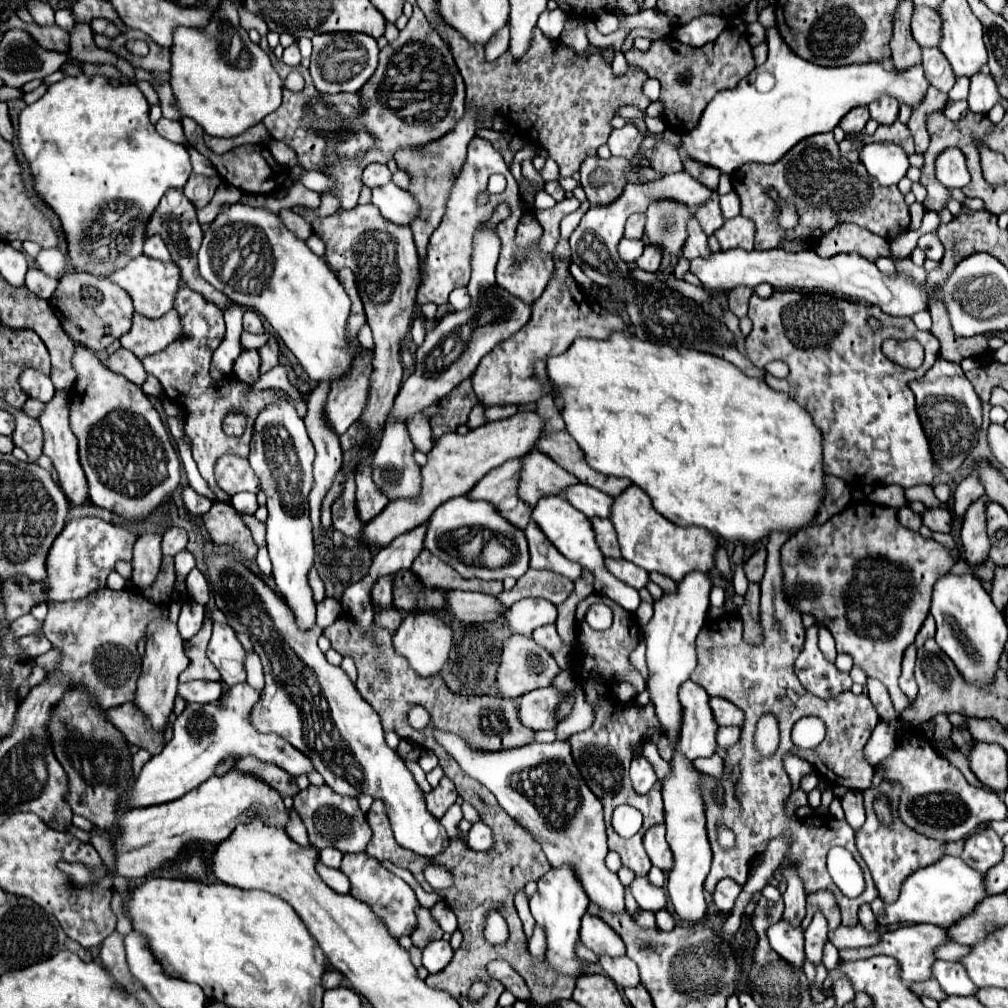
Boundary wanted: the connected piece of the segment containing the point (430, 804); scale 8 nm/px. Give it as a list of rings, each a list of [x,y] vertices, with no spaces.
[[[443,777],[439,781],[439,785],[429,795],[425,795],[425,799],[427,799],[427,809],[437,819],[441,819],[445,815],[445,811],[455,803],[457,789],[455,789],[455,785],[453,785],[453,781],[449,777]]]

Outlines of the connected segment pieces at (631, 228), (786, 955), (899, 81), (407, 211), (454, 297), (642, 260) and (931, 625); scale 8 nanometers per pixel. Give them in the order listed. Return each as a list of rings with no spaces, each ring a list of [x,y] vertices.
[[[633,213],[625,223],[625,237],[641,239],[643,237],[643,225],[645,225],[645,215],[643,213]]]
[[[779,919],[767,929],[767,937],[771,943],[771,949],[777,951],[785,961],[791,965],[801,967],[805,961],[803,953],[803,929],[793,927],[791,923],[785,923],[785,919]]]
[[[913,67],[905,73],[899,73],[895,79],[895,97],[899,103],[907,103],[909,107],[917,107],[925,97],[929,81],[923,75],[923,67]]]
[[[393,183],[371,189],[371,203],[381,211],[385,219],[401,225],[407,225],[417,213],[417,201],[413,195]]]
[[[455,289],[451,295],[449,295],[449,303],[453,305],[453,309],[465,309],[469,305],[469,293],[467,289]]]
[[[647,245],[645,253],[635,261],[635,265],[639,269],[643,269],[643,271],[657,271],[659,263],[661,263],[661,249],[659,247],[651,247],[651,245]]]
[[[931,615],[925,619],[925,623],[923,623],[921,631],[917,633],[917,639],[915,639],[915,647],[919,649],[919,647],[925,643],[925,639],[929,639],[929,637],[935,637],[935,621],[933,621],[933,617],[931,617]]]

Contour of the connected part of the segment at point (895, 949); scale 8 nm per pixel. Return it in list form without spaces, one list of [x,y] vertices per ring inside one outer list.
[[[909,925],[909,927],[901,927],[897,931],[887,931],[881,941],[877,945],[871,947],[861,947],[861,949],[841,949],[839,957],[843,961],[857,961],[857,959],[869,959],[875,955],[889,955],[895,957],[899,961],[901,967],[901,979],[909,985],[915,981],[927,981],[931,977],[931,965],[935,961],[933,957],[933,949],[941,943],[947,943],[947,935],[943,927],[937,925]]]

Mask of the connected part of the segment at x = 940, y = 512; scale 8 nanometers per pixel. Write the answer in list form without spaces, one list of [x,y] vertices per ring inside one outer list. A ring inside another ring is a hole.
[[[929,507],[923,511],[923,525],[927,525],[931,531],[949,533],[951,531],[951,515],[943,507]]]

